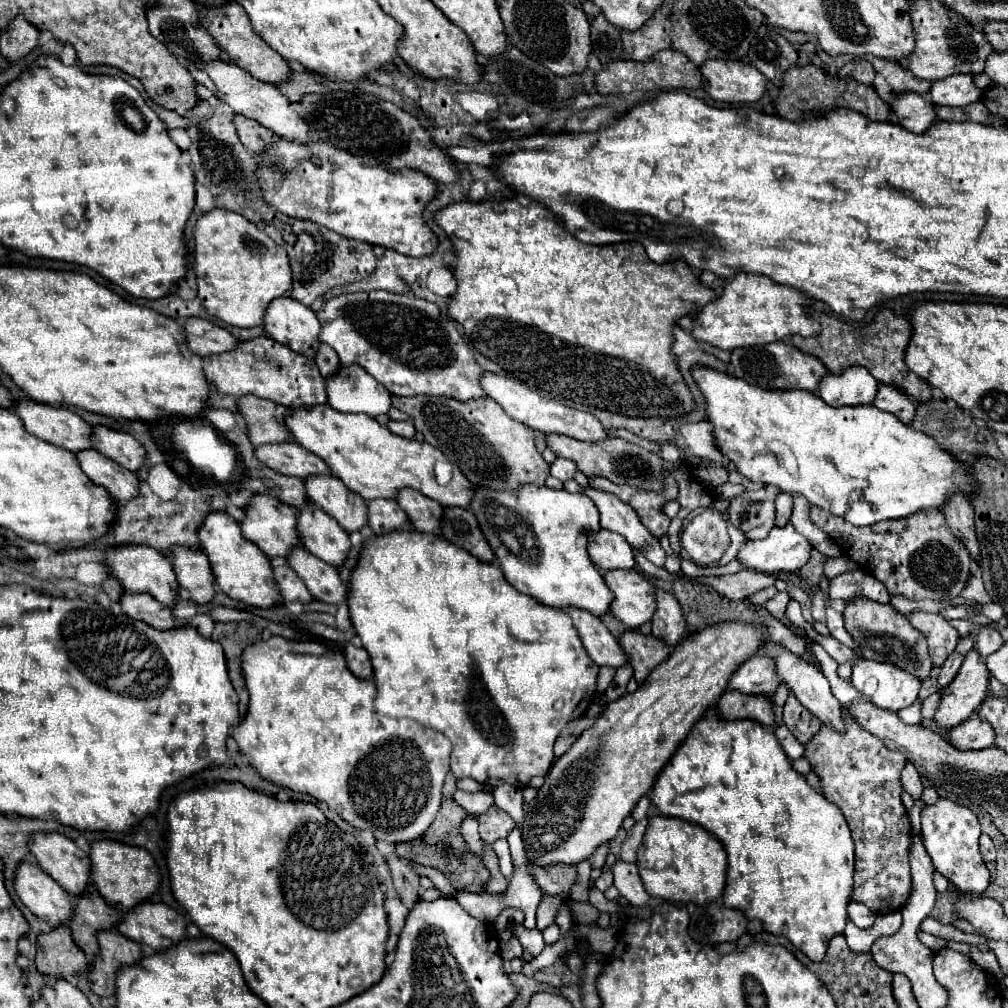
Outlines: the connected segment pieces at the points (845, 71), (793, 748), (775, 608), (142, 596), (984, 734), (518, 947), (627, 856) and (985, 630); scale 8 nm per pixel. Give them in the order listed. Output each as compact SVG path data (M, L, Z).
M852 59L844 67L840 67L838 75L840 77L852 77L858 83L864 83L864 85L872 85L872 81L876 77L876 71L866 59Z
M786 725L776 727L776 737L778 737L778 741L780 741L784 753L786 753L792 761L804 757L804 745L802 745L802 743L800 743L800 741L798 741L790 731L788 731Z
M778 593L778 595L772 597L770 601L766 601L764 607L766 607L776 619L780 619L782 623L790 623L790 621L786 619L786 615L784 615L784 609L786 609L788 601L790 601L790 595L788 595L788 593Z
M124 593L120 597L122 611L134 619L140 619L156 629L170 629L174 627L172 609L156 601L150 593Z
M970 717L964 723L952 727L946 739L958 751L978 751L994 743L994 733L992 733L992 727L984 723L984 719Z
M512 935L512 939L508 943L500 943L500 955L504 961L508 961L514 957L520 958L523 951L522 945L514 935Z
M646 819L642 821L636 821L634 827L628 831L624 843L622 843L622 849L620 849L620 861L624 863L636 863L636 851L640 847L640 841L642 841L642 835L644 835L644 829L646 829Z
M982 627L980 629L980 633L978 633L978 637L976 637L976 645L974 645L974 649L978 651L978 655L980 657L988 657L988 655L992 655L996 649L1000 649L1000 645L1002 645L1004 641L1002 641L1002 637L1000 637L1000 633L998 633L998 629L994 629L994 627Z

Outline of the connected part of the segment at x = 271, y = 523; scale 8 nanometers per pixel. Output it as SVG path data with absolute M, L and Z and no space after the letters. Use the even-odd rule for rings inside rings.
M258 493L254 495L254 499L246 505L246 513L240 521L240 529L244 539L256 543L268 557L278 555L278 557L286 557L288 549L298 545L298 533L296 533L296 507L290 507L282 501L278 501L272 495L264 495Z

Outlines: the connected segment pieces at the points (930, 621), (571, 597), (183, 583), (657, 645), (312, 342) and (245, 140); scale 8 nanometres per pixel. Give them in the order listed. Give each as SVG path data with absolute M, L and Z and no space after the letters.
M912 611L908 613L908 621L926 637L928 651L932 657L932 663L940 667L946 657L954 651L960 635L958 631L940 615L924 613L924 611Z
M532 483L516 491L474 485L470 509L506 581L520 593L532 595L540 603L556 609L580 607L598 617L608 611L614 597L586 553L586 533L600 529L596 505L586 495L536 487Z
M172 547L172 567L176 581L182 589L190 593L194 603L208 603L214 595L214 575L208 563L208 557L200 549L190 547Z
M638 629L622 633L618 637L618 643L628 657L628 663L632 663L634 667L634 679L638 681L638 685L644 683L648 673L670 655L670 647L666 647L652 635L642 635Z
M278 297L270 301L264 311L262 327L270 339L292 347L292 351L306 357L316 355L316 349L320 345L320 323L316 319L316 313L296 299Z
M234 115L234 127L236 127L236 133L240 137L240 143L252 153L260 151L262 147L268 147L272 141L272 135L274 135L272 131L268 131L260 123L250 121L242 115Z

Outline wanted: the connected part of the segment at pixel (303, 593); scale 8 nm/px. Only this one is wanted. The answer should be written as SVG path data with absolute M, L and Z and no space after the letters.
M288 565L282 567L274 567L274 579L276 585L280 589L280 595L284 601L300 601L300 603L308 603L312 601L310 591L306 589L306 585L296 577L296 573L290 571Z

